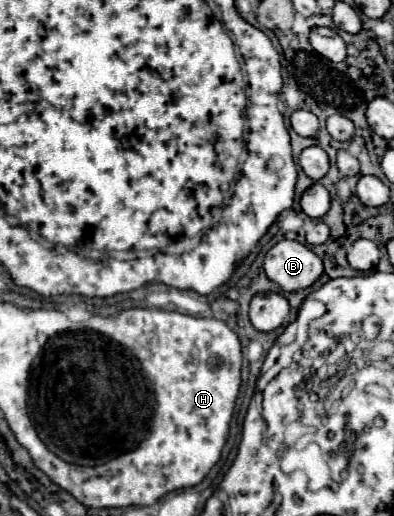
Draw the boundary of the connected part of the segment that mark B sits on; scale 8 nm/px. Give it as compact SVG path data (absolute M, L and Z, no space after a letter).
M281 240L267 250L263 262L269 280L279 284L285 292L311 286L323 272L323 262L305 244L295 240Z

